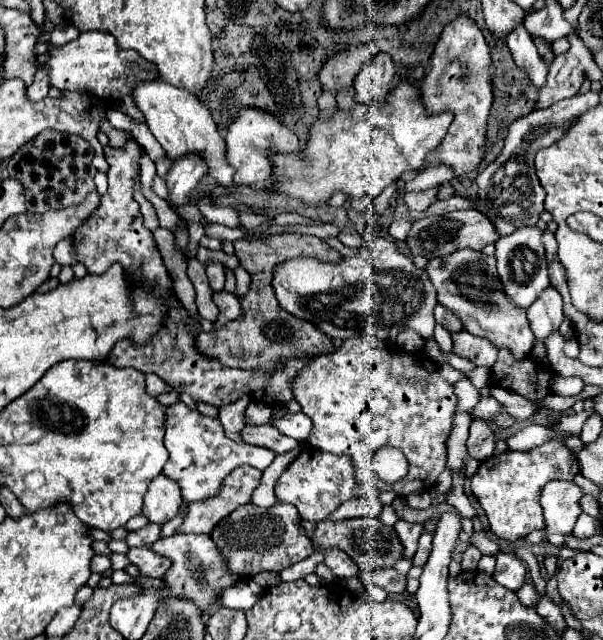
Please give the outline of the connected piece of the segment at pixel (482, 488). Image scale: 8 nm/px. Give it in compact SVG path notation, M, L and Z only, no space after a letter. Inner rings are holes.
M547 441L529 451L505 451L485 459L471 477L471 493L485 511L491 533L505 541L517 541L527 537L531 531L545 529L543 509L539 505L541 489L553 479L573 481L573 465L577 475L577 457L559 441Z

